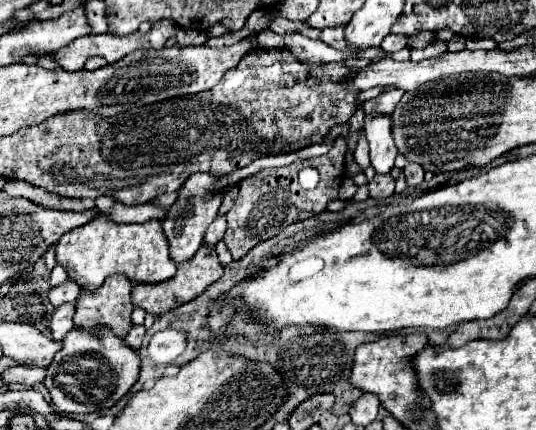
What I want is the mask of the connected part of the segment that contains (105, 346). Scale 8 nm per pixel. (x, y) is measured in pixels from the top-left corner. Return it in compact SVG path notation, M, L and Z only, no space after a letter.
M98 326L96 332L72 328L64 340L62 350L46 368L44 386L52 396L52 404L62 414L88 414L114 406L138 380L138 354L116 338L108 326Z

